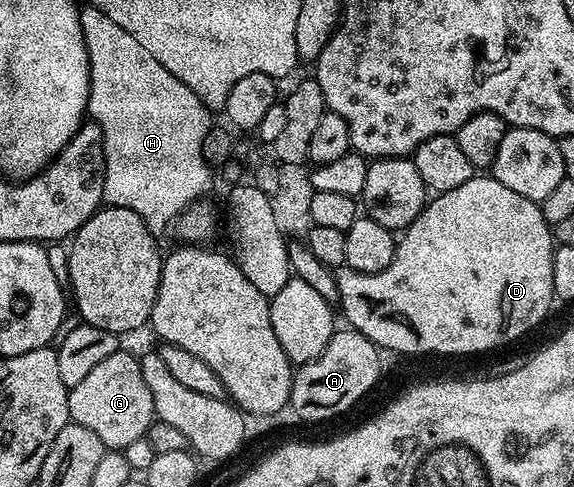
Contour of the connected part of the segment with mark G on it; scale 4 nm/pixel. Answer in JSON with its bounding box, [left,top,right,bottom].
[69,348,156,452]

